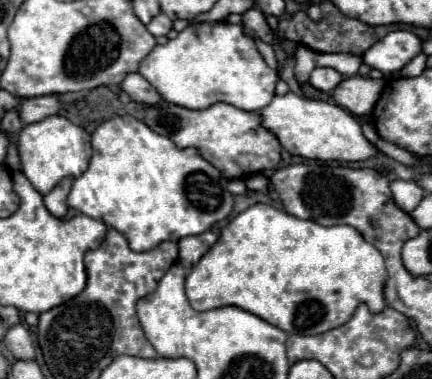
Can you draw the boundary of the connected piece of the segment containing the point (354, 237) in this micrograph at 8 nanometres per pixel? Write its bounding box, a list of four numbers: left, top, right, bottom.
[186,204,388,334]

